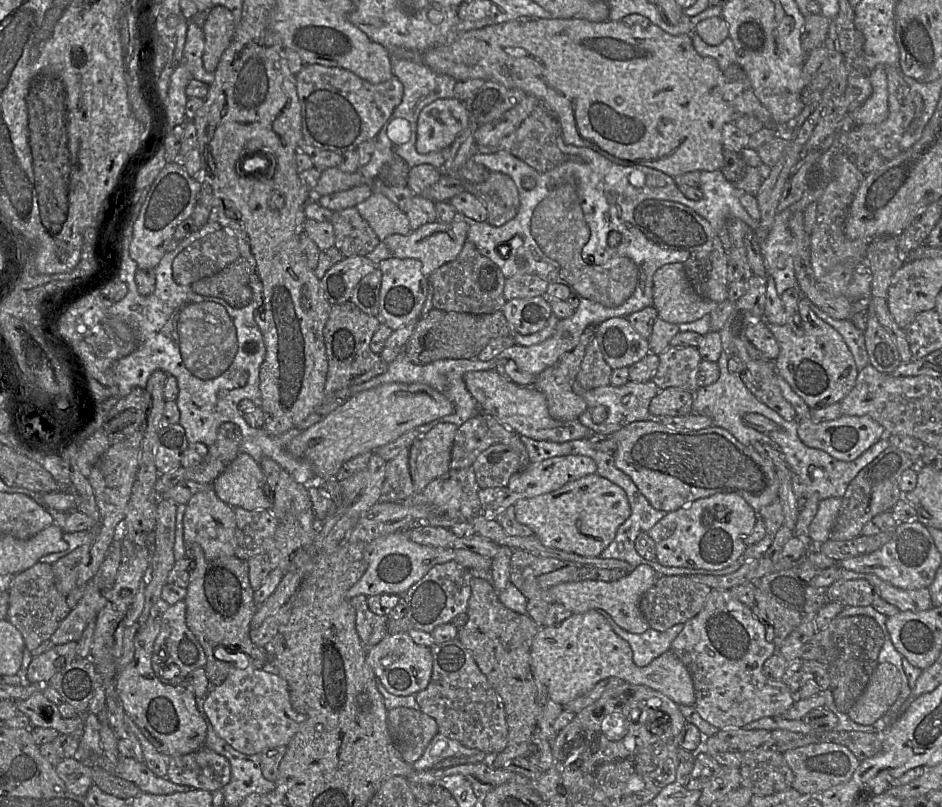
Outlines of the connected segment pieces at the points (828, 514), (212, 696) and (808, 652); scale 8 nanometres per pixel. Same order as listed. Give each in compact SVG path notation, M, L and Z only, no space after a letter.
M829 497L819 502L817 513L809 525L812 549L829 539L842 504L841 498Z
M241 652L225 660L231 664L229 675L221 685L210 687L203 704L203 711L218 736L247 755L287 746L300 726L300 715L292 708L286 680L255 668L252 660Z
M861 615L835 617L806 643L800 660L817 662L825 668L834 704L839 712L847 714L863 693L879 664L877 658L882 646L883 633L871 617Z

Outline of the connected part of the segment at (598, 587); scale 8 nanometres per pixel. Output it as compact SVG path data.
M640 565L616 581L564 582L553 586L551 593L554 603L563 604L573 614L581 614L589 610L603 610L623 630L633 634L642 634L649 629L649 625L640 612L640 601L658 577L659 575L650 566Z

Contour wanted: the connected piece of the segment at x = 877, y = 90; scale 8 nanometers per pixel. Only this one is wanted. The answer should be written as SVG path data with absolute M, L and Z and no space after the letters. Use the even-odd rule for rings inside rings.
M876 66L869 74L873 88L871 96L854 112L846 115L844 128L853 125L877 124L888 116L888 92L883 66Z

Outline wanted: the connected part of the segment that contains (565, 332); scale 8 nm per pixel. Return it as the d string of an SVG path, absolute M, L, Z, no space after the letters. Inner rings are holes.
M561 135L556 136L556 144L563 153L563 162L544 173L536 171L509 152L474 154L473 162L483 165L490 172L506 174L513 180L519 194L519 211L513 219L501 226L493 226L487 221L478 222L461 213L456 213L456 220L461 220L468 225L467 240L472 242L483 256L495 263L505 278L516 274L537 275L549 283L565 285L579 299L579 306L568 318L559 320L551 314L546 326L534 334L512 333L515 345L498 354L490 366L481 366L479 369L463 372L463 382L467 372L495 370L497 361L502 358L513 360L521 370L538 375L546 368L556 365L566 352L574 349L587 327L597 326L609 318L627 317L634 312L653 306L654 273L666 264L684 264L689 259L690 253L658 245L642 233L635 224L634 209L644 200L673 201L689 207L706 219L724 242L726 240L726 225L731 218L741 219L753 231L759 226L759 221L753 219L740 203L740 196L745 192L728 181L720 170L700 171L698 188L702 192L702 198L690 200L679 190L674 178L661 171L643 166L614 164L590 148L566 144ZM525 177L536 180L536 186L533 189L527 190L523 187L522 181ZM611 231L622 234L622 241L616 247L610 247L607 243L608 234Z

